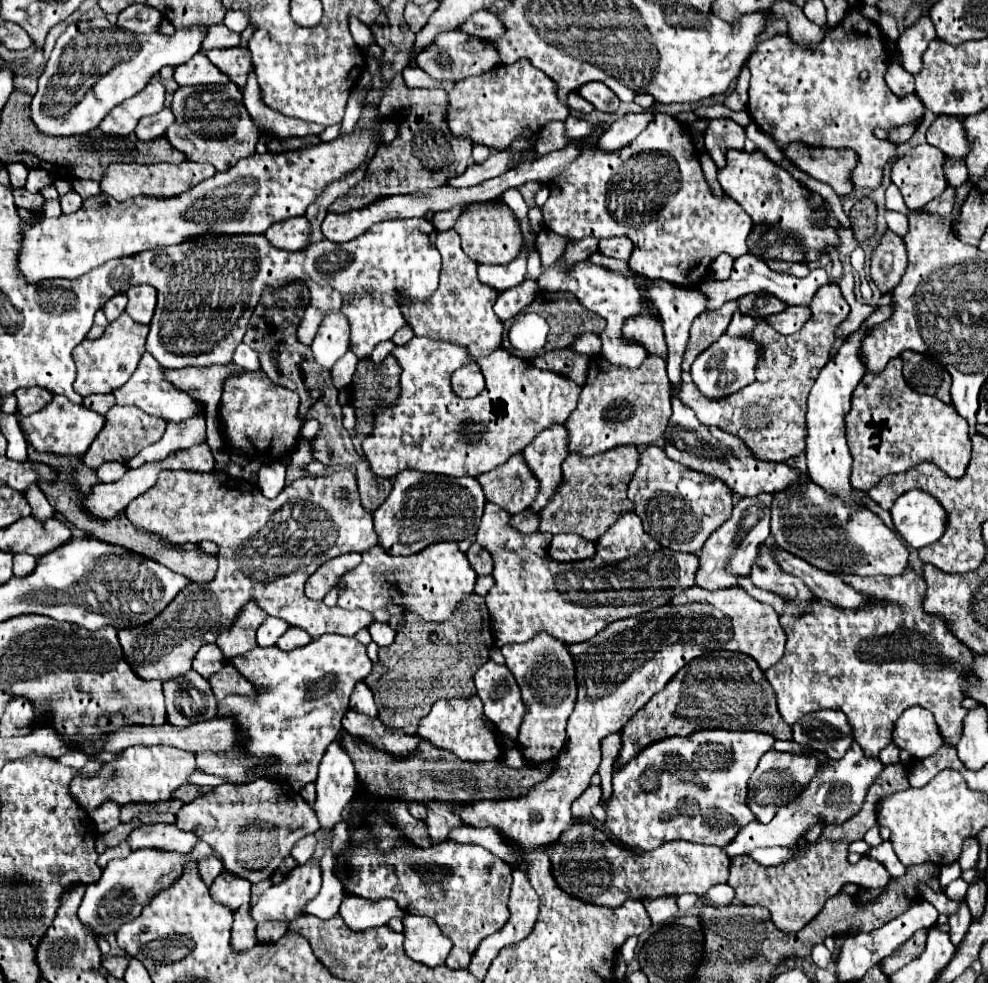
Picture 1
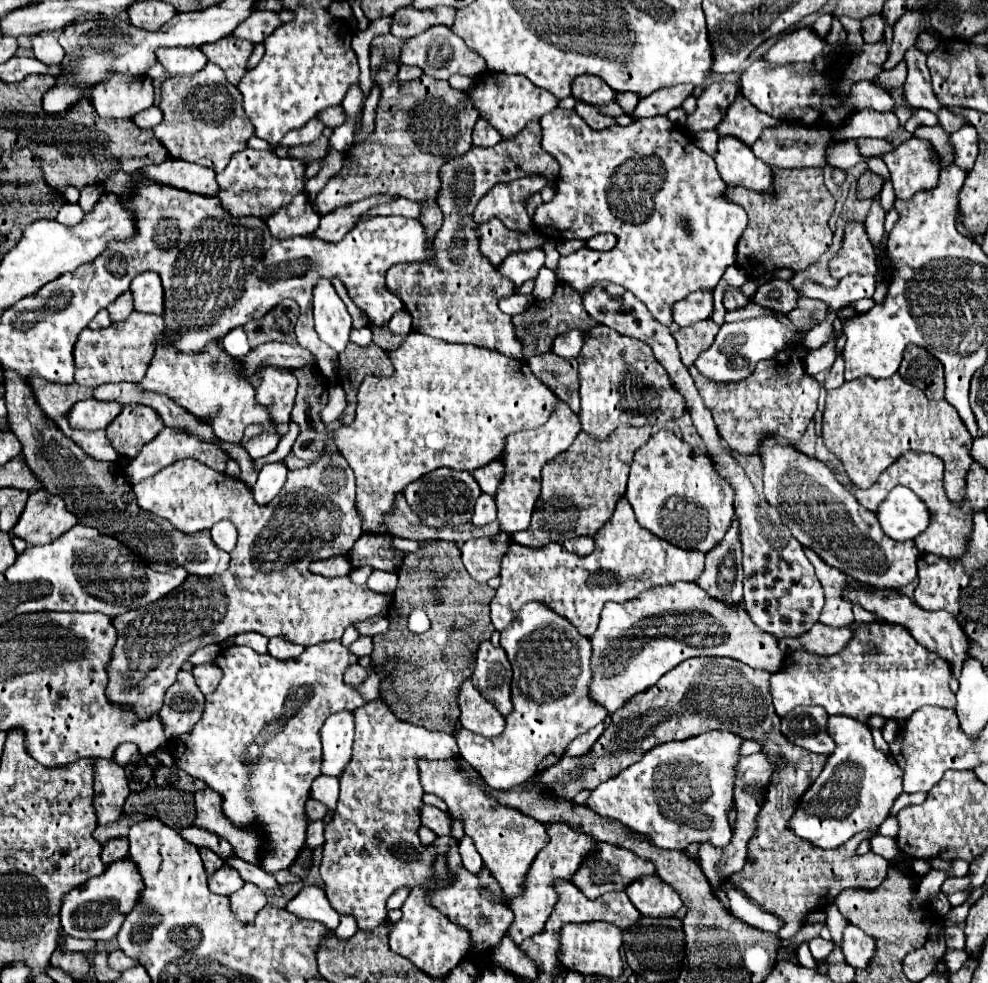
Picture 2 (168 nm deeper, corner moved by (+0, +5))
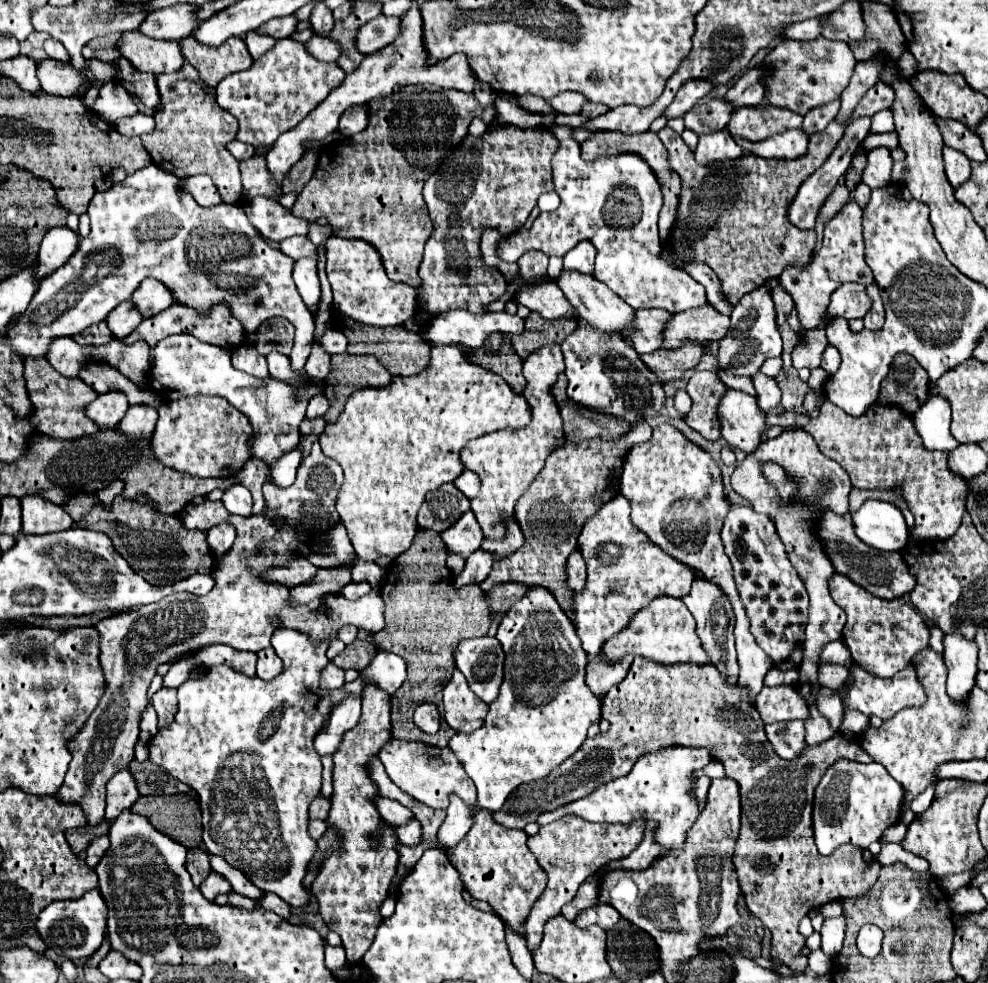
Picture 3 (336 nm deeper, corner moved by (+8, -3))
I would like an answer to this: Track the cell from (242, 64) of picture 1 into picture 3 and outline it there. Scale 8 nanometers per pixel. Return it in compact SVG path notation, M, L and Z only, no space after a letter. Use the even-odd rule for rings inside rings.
M188 36L180 40L180 50L184 60L198 70L200 80L208 86L216 86L224 76L252 66L246 42L236 36L230 36L220 46L206 46Z

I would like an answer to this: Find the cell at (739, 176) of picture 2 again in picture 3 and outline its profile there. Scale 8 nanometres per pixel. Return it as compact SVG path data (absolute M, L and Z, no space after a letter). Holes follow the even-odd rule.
M728 130L712 132L712 134L700 134L698 146L694 150L698 164L712 164L712 162L726 162L726 160L738 160L742 156L742 148L734 142Z

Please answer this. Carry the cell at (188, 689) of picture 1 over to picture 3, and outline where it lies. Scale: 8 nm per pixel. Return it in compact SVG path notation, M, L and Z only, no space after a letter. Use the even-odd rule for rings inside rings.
M160 688L154 696L152 696L156 714L158 714L158 724L170 724L170 720L174 720L174 712L178 710L178 702L176 702L176 690L168 690L168 688Z

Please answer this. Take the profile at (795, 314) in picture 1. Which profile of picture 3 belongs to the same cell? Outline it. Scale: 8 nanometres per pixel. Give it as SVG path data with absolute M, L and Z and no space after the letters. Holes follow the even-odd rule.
M704 304L694 310L680 312L678 316L672 316L666 322L664 328L664 342L660 348L664 350L676 350L682 348L682 344L692 342L706 346L706 342L718 342L726 336L730 326L730 316L720 314L714 306Z

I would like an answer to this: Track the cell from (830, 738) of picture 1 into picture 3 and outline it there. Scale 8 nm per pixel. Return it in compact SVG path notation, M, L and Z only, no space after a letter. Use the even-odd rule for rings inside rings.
M802 720L768 724L768 726L764 726L764 732L766 732L774 752L784 760L794 760L794 756L800 756L800 752L806 748Z

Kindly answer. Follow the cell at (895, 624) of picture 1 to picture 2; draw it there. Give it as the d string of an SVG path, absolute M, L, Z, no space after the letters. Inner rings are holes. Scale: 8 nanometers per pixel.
M874 620L868 624L852 622L848 626L852 628L852 638L838 654L820 656L808 650L794 650L786 656L784 666L770 676L770 694L780 718L792 712L796 706L810 704L818 704L830 714L850 716L862 724L868 724L874 714L884 718L908 718L912 716L912 712L922 708L922 704L956 708L956 696L948 686L950 666L934 652L922 648L904 626L890 624L884 620Z

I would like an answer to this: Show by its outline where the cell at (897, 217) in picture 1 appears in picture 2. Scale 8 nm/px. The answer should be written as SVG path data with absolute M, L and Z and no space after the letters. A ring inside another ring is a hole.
M884 182L884 188L880 192L880 204L882 208L888 212L894 208L894 202L896 202L896 196L894 196L894 190L892 190L892 184L890 182Z

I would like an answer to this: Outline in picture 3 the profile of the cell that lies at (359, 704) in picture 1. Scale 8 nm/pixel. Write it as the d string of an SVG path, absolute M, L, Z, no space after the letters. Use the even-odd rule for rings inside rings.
M328 662L324 666L324 670L320 672L320 688L324 690L336 690L344 684L344 670L338 670L332 662Z

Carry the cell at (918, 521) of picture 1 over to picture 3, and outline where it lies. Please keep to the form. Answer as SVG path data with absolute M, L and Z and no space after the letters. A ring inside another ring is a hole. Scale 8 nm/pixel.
M866 500L862 508L852 514L852 524L864 544L884 552L902 550L910 538L902 512L882 500Z

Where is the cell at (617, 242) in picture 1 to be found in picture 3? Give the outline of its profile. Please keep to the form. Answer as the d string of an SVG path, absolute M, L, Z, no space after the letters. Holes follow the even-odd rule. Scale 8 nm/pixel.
M584 240L584 242L576 244L576 248L564 256L564 268L574 268L584 274L592 274L594 256L596 256L596 248L588 240Z

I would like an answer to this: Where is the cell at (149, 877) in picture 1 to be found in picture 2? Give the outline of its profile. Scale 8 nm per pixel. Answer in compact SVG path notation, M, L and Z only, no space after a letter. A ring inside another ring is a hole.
M122 858L112 862L106 872L98 878L90 878L86 884L74 888L70 896L62 902L62 928L72 938L92 938L92 940L110 940L118 934L126 914L136 906L136 902L142 898L144 882L140 876L138 866L130 858Z

